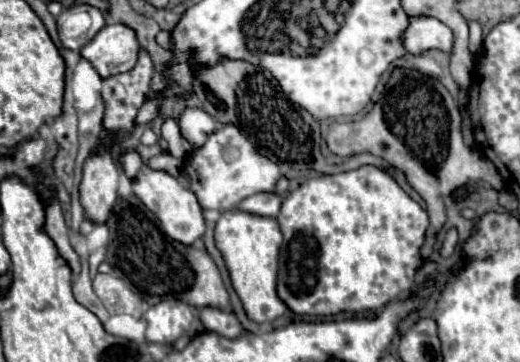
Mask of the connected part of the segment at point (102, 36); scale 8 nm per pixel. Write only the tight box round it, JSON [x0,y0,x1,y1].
[81,24,139,78]

